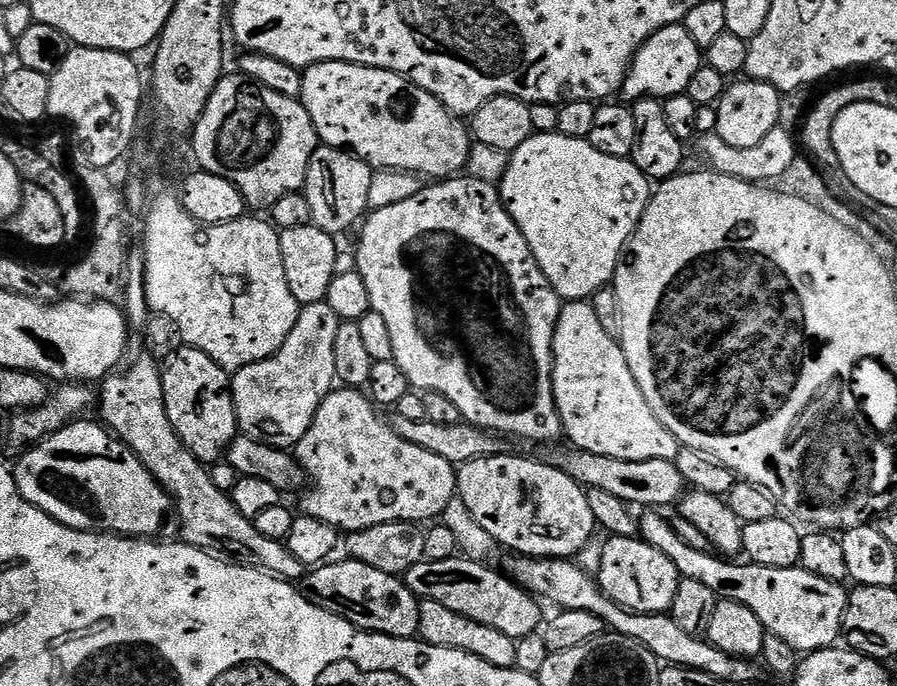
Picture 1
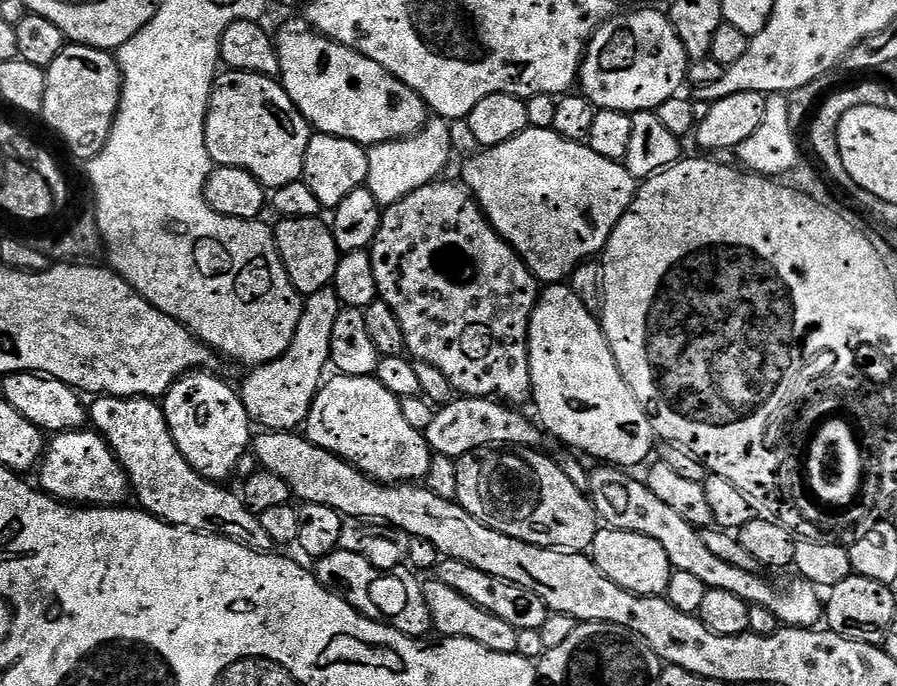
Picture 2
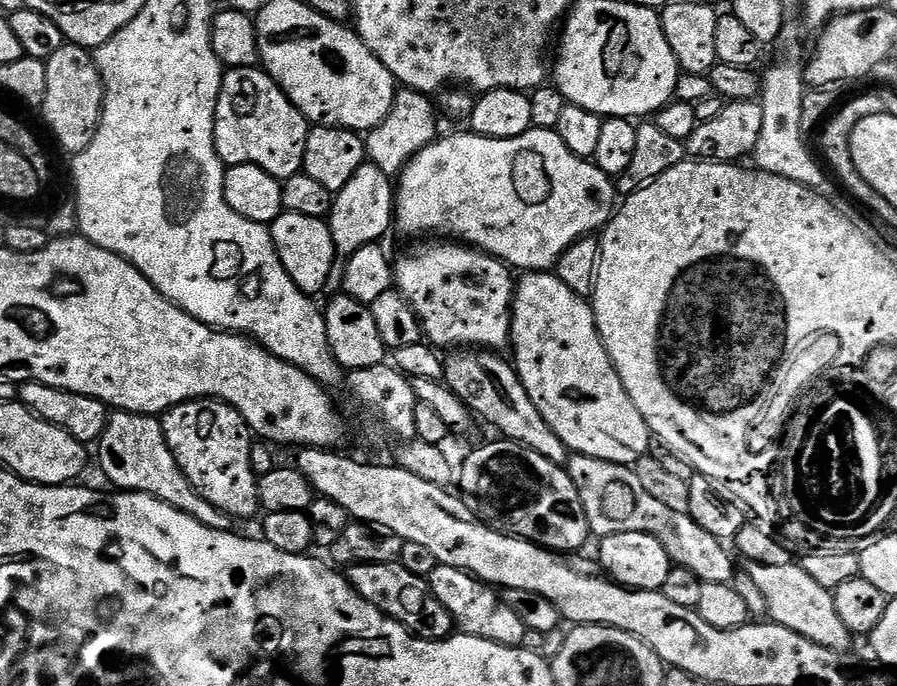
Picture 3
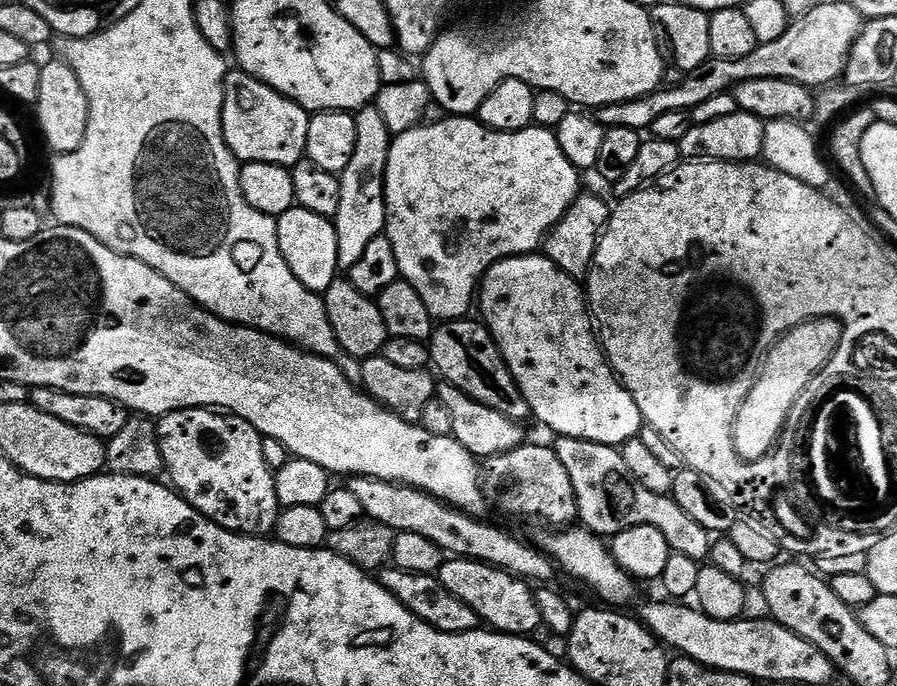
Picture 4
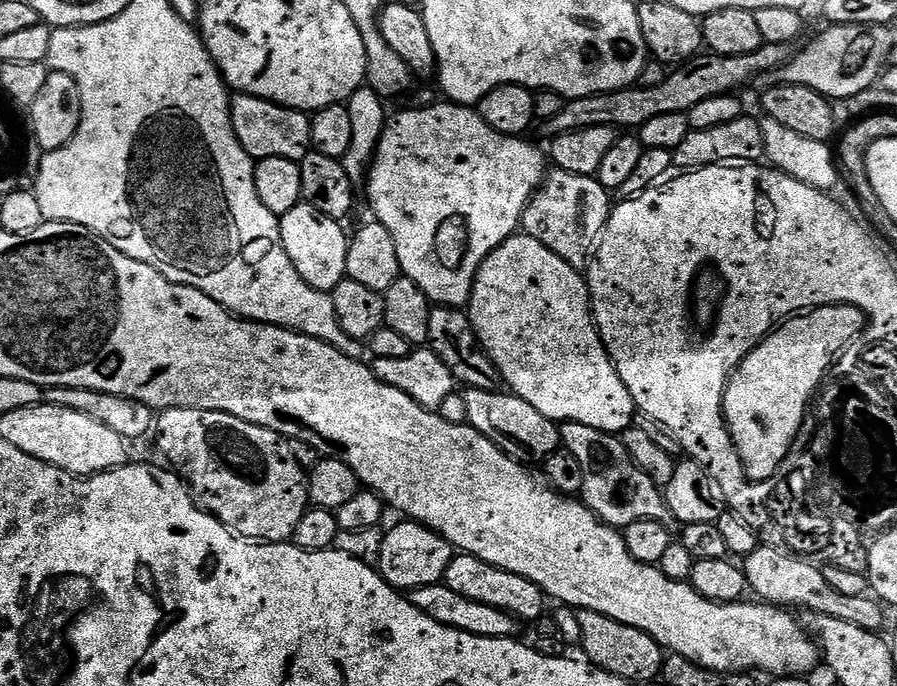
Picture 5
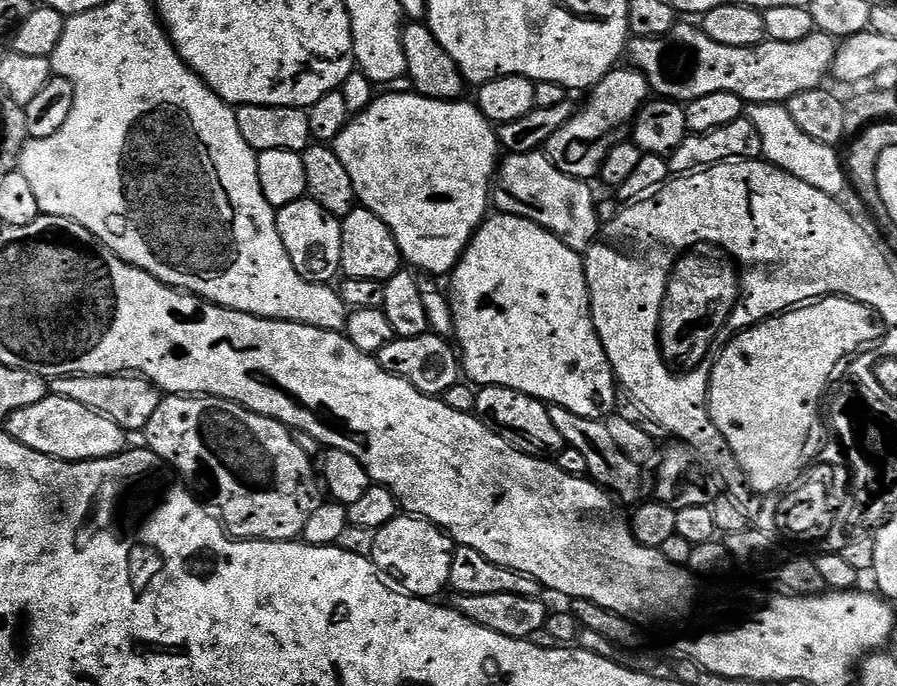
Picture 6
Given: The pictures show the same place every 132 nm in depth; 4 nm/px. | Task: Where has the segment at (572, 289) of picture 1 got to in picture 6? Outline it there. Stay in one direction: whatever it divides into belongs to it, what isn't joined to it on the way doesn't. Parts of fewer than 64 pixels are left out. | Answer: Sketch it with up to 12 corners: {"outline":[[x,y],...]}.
{"outline":[[377,95],[334,141],[401,257],[456,269],[502,159],[475,103]]}

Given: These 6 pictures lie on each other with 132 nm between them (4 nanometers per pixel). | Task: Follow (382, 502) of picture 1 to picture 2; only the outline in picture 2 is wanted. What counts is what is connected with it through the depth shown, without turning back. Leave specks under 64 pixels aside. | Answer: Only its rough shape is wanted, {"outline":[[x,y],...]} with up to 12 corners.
{"outline":[[375,376],[321,383],[303,435],[382,484],[434,453]]}

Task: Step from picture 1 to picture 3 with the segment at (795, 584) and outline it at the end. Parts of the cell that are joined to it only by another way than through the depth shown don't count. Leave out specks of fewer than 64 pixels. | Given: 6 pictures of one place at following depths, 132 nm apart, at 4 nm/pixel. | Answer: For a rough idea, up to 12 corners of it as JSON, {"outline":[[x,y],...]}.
{"outline":[[572,454],[597,537],[645,532],[675,567],[726,584],[725,541],[642,490],[629,465]]}

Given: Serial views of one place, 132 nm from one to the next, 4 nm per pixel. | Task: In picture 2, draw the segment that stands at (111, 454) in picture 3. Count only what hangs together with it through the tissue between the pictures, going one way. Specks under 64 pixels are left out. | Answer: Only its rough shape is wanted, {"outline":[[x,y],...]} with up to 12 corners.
{"outline":[[102,396],[90,424],[143,511],[272,552],[259,516],[206,479],[147,396]]}

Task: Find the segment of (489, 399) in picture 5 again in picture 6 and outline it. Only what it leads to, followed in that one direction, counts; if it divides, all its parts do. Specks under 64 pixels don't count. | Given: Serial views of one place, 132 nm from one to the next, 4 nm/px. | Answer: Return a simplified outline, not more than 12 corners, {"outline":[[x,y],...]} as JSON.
{"outline":[[502,386],[477,391],[474,415],[518,451],[566,445],[549,405]]}

